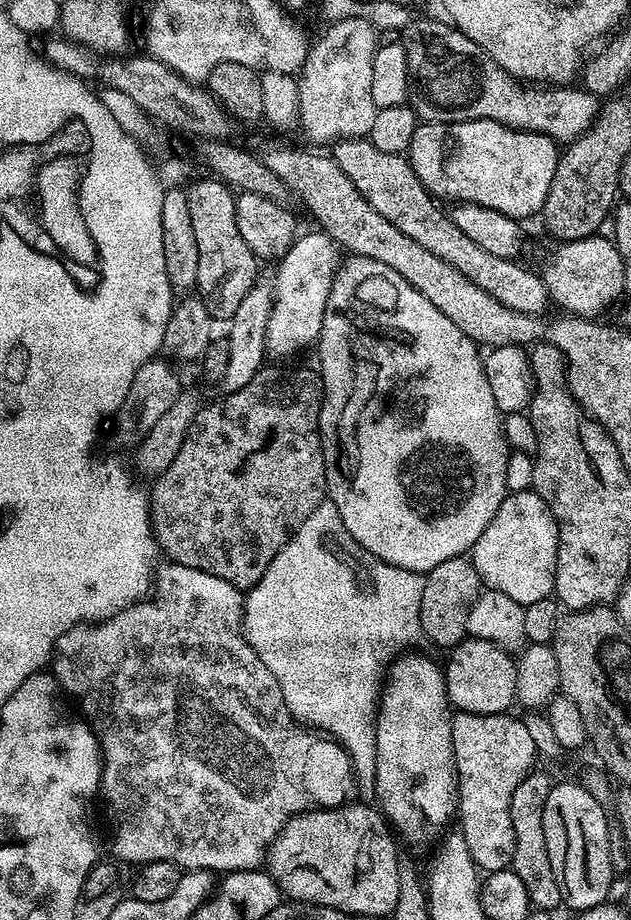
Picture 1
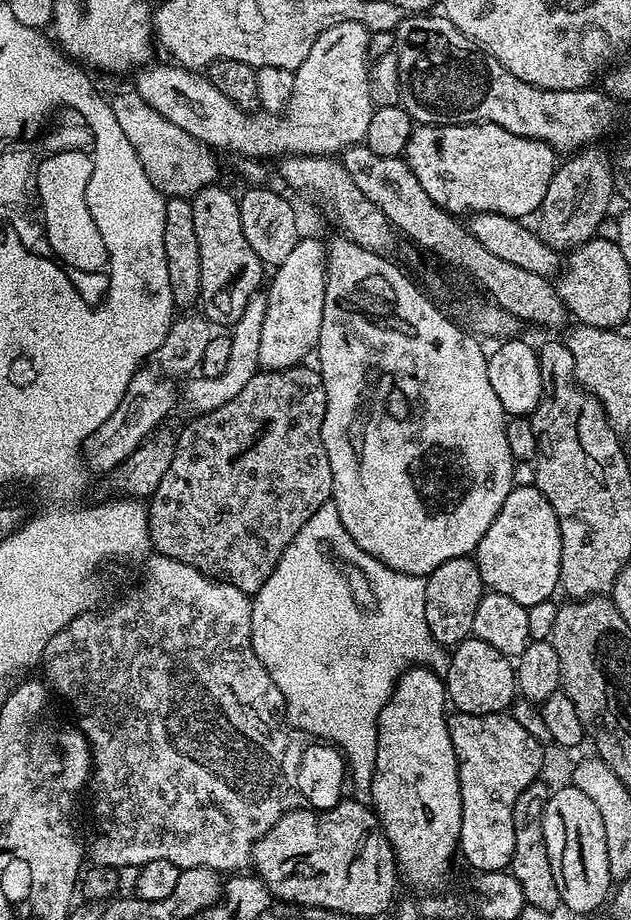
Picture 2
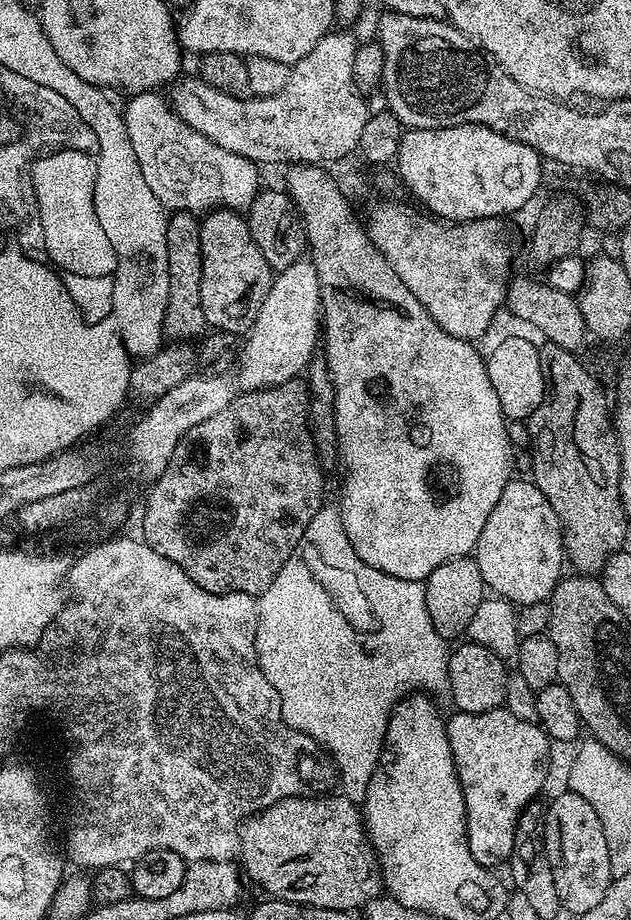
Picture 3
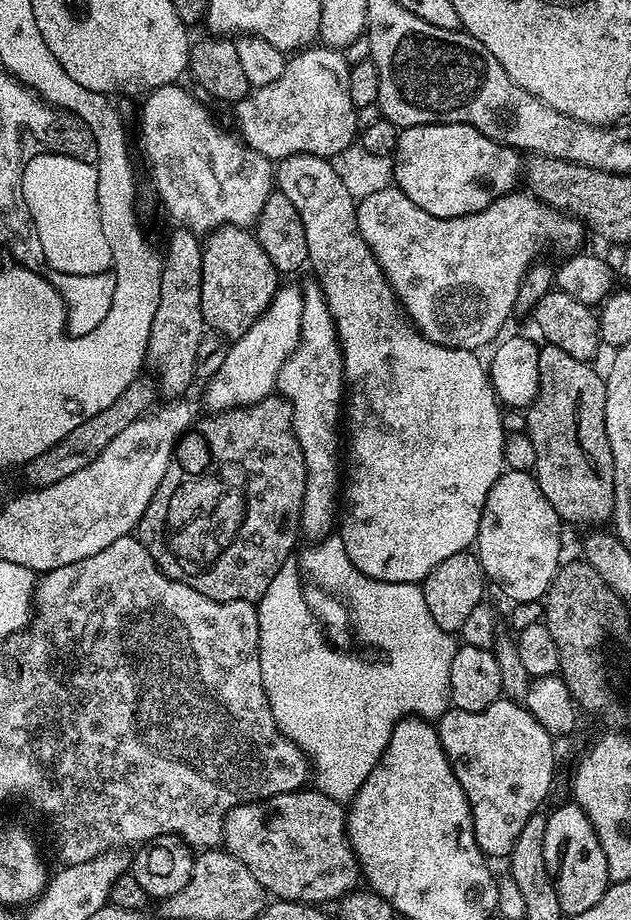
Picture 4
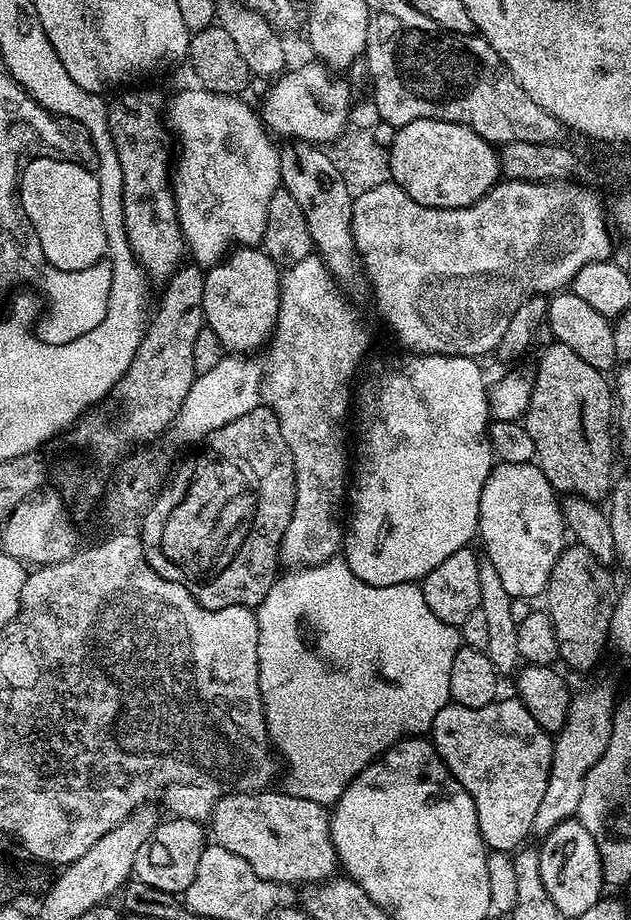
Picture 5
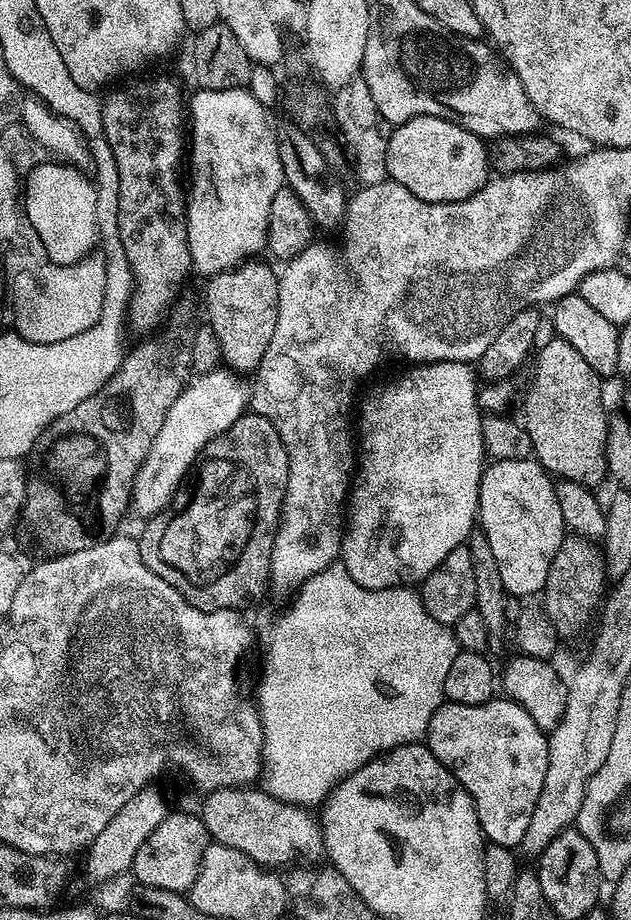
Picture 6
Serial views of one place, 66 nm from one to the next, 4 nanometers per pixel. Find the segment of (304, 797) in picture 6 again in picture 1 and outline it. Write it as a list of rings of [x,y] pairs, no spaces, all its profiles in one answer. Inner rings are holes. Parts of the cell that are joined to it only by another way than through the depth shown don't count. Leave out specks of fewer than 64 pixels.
[[[325,498],[318,506],[318,510],[314,510],[314,514],[310,514],[310,518],[306,518],[304,525],[282,546],[282,550],[274,558],[272,567],[266,570],[266,574],[262,574],[262,578],[253,588],[247,589],[244,596],[242,623],[248,645],[252,647],[254,654],[258,654],[258,658],[262,658],[262,662],[266,662],[266,670],[274,674],[293,720],[321,734],[327,734],[348,751],[352,758],[354,784],[355,787],[360,787],[359,799],[364,802],[376,800],[376,709],[380,703],[380,689],[386,679],[386,666],[392,663],[400,650],[396,648],[421,639],[420,611],[422,610],[423,585],[424,576],[421,573],[402,570],[398,566],[382,562],[374,554],[363,552],[358,542],[354,542],[354,538],[346,530],[342,522],[342,514],[338,514],[338,506],[334,506],[332,500]]]

